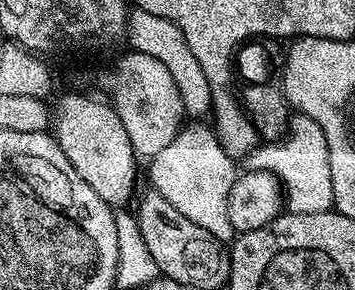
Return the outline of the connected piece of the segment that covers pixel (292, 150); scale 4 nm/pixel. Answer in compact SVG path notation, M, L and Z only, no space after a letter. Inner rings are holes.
M295 114L290 123L290 132L277 141L255 146L249 152L249 166L253 170L273 175L284 192L284 207L287 212L320 213L334 207L332 173L328 161L328 145L320 125L312 117Z

